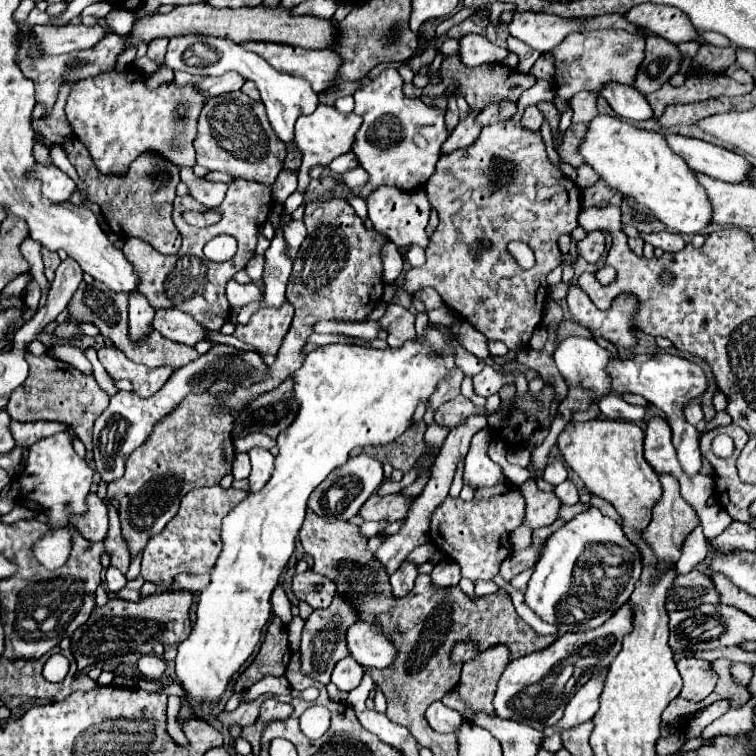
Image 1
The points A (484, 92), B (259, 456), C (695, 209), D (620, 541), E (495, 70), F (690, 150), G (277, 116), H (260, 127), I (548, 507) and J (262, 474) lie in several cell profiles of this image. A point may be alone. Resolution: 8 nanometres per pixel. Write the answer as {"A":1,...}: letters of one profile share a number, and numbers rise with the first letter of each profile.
{"A":1,"B":2,"C":3,"D":4,"E":1,"F":5,"G":6,"H":7,"I":8,"J":2}

